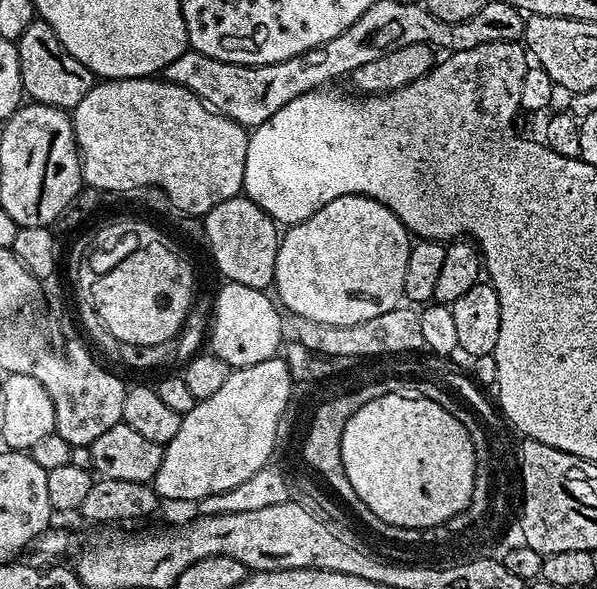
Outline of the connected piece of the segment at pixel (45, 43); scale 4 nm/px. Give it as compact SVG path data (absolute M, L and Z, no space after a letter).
M33 22L21 34L16 44L16 53L20 59L20 83L23 91L28 92L37 104L52 104L55 108L71 110L91 90L94 77L88 68L79 64L74 57L58 42L54 30L43 22Z

